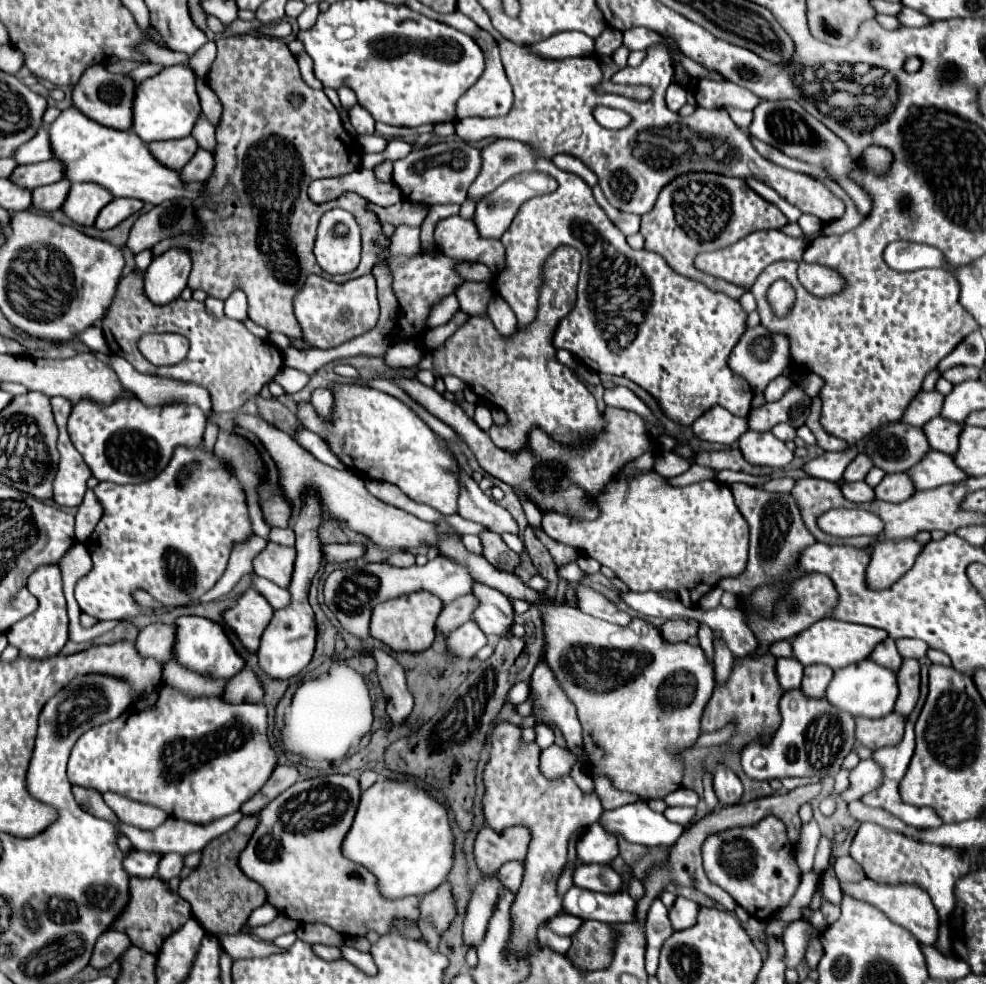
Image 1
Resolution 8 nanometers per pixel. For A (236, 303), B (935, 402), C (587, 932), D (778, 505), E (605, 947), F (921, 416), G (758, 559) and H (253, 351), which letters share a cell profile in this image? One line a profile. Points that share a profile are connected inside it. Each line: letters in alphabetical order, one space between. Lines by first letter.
A
B F
C E
D G
H

